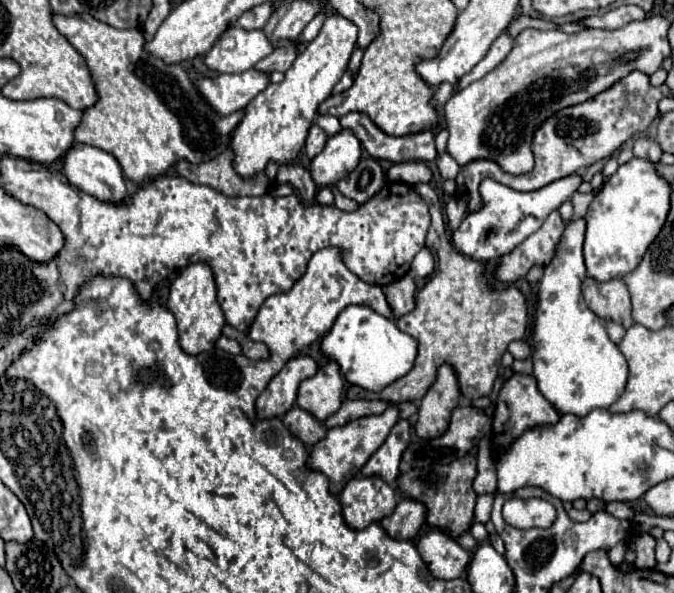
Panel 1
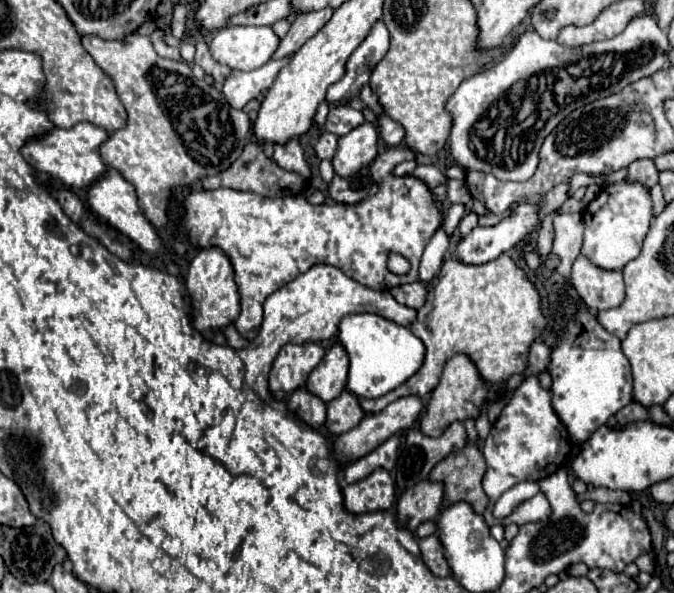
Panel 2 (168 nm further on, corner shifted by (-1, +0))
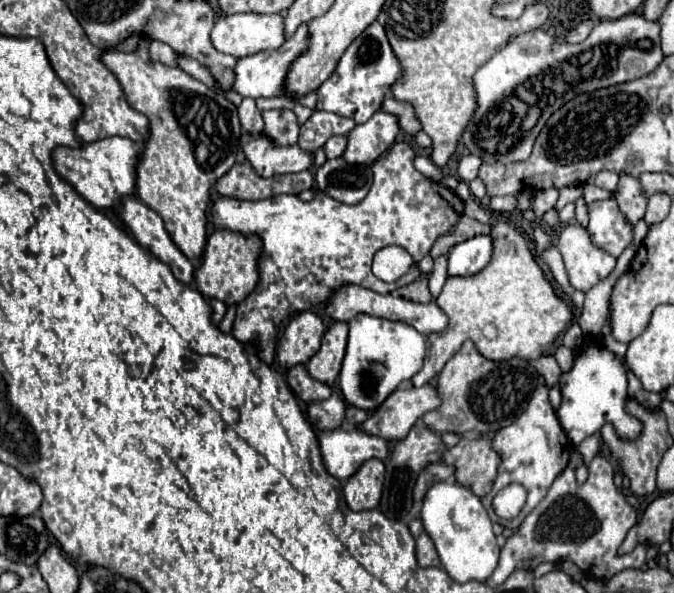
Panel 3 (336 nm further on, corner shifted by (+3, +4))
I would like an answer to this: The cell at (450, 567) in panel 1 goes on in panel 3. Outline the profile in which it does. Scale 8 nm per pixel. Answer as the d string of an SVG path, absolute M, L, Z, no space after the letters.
M423 533L419 539L417 539L417 563L421 567L439 567L439 555L437 555L437 549L431 541L431 537L427 533Z

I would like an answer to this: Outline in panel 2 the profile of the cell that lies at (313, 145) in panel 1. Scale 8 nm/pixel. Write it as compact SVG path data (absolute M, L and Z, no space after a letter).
M325 133L321 135L321 139L317 139L317 145L315 145L315 153L319 159L333 159L335 151L337 151L337 135L333 133Z

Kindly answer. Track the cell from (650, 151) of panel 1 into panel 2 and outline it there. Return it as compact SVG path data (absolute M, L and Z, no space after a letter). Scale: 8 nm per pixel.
M641 159L637 163L631 163L627 167L627 177L625 181L629 183L641 183L645 185L649 191L653 189L653 185L657 183L657 169L653 167L653 161L651 159Z

